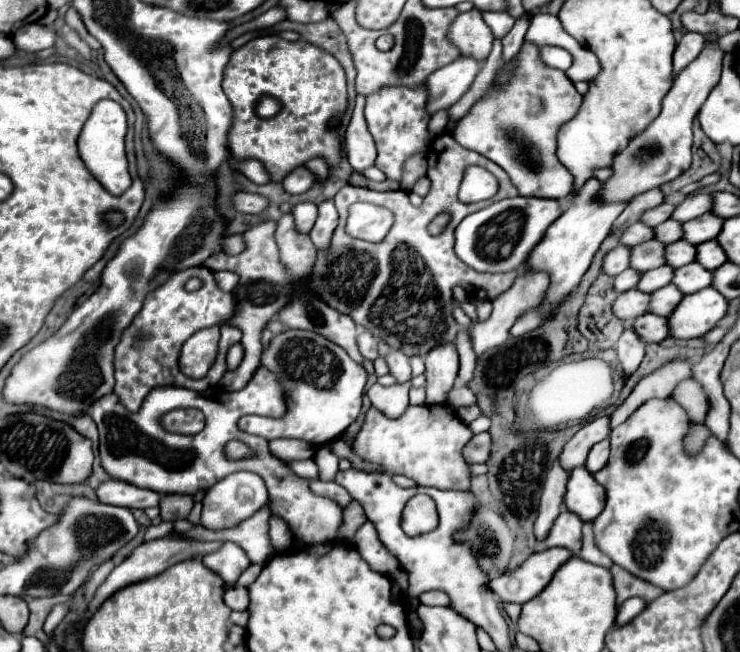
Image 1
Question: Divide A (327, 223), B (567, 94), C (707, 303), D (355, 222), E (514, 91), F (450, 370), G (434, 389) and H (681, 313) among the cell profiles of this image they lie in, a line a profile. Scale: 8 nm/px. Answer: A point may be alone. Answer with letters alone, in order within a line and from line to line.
A
B E
C H
D
F G

